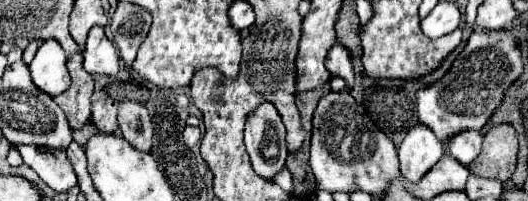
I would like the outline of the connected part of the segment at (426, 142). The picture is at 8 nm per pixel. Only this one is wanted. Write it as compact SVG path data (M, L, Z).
M418 123L406 133L404 141L398 147L400 171L408 181L416 183L444 153L444 143L434 137L432 129Z

